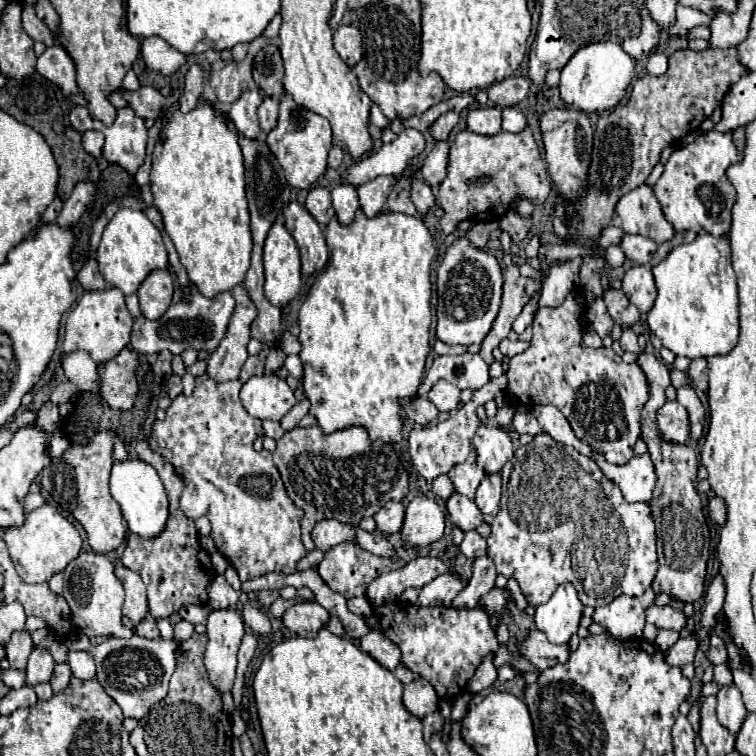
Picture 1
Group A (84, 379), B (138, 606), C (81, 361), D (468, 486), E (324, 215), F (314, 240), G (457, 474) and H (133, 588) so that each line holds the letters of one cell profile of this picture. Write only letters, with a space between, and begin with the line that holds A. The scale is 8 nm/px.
A C
B H
D G
E
F

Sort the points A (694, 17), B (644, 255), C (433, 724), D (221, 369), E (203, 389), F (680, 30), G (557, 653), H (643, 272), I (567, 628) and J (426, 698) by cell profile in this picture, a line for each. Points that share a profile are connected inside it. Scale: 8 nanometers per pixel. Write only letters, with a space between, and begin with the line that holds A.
A F
B
C
D
E
G
H
I
J

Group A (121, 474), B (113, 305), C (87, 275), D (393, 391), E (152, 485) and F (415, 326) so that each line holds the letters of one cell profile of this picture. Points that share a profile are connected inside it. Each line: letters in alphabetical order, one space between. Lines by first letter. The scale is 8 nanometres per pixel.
A E
B
C
D F

